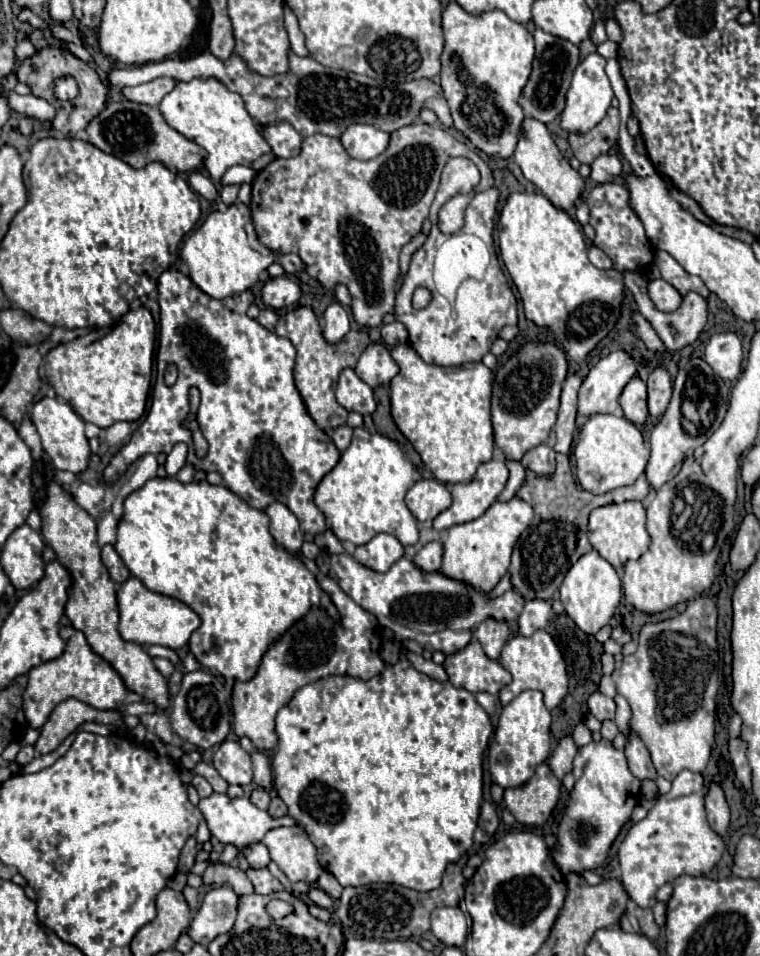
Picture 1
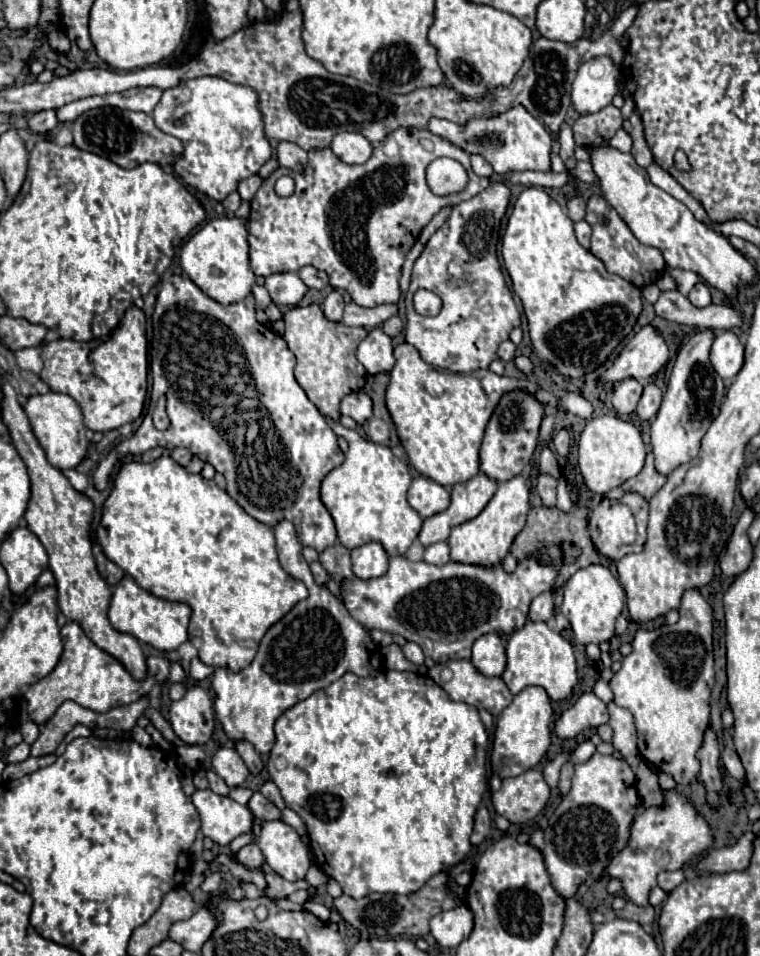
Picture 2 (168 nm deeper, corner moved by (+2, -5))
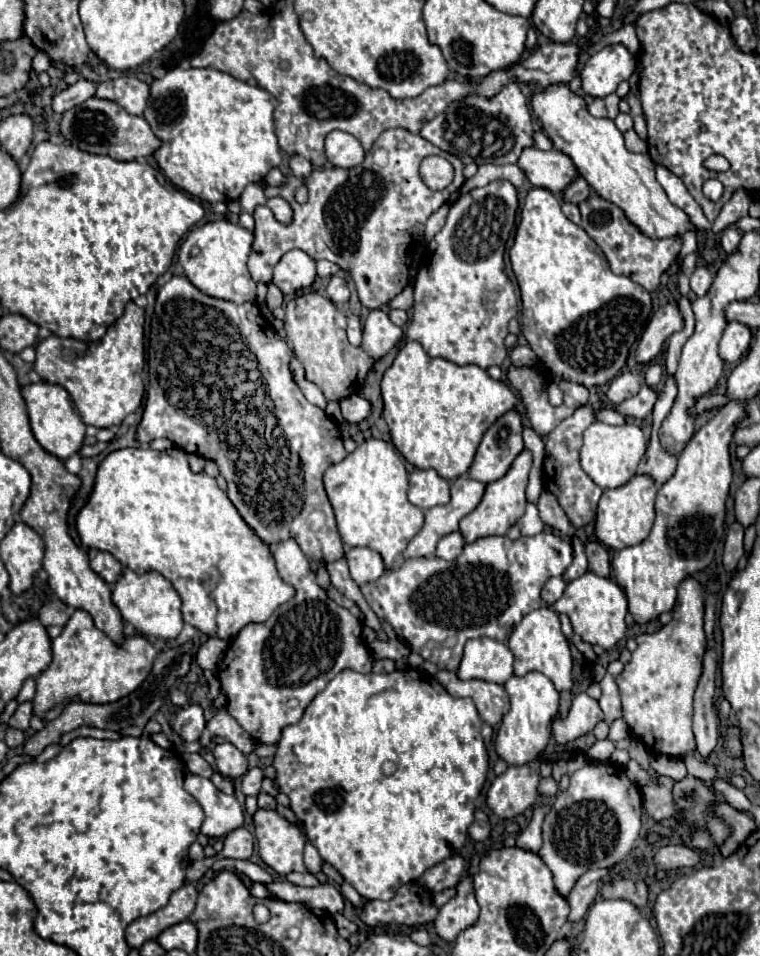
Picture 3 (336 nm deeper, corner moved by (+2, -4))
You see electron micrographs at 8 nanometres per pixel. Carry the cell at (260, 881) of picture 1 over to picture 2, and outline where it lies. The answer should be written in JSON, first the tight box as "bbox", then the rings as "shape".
{"bbox":[267,873,309,897],"shape":[[[269,873],[267,875],[267,897],[287,897],[289,893],[295,893],[297,889],[307,889],[309,883],[307,879],[299,879],[299,881],[285,881],[283,877],[279,877],[277,873]]]}

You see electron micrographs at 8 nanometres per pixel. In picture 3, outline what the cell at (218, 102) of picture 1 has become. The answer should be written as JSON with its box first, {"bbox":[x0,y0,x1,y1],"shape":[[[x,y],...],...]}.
{"bbox":[143,68,281,204],"shape":[[[173,68],[151,84],[151,98],[143,116],[153,132],[163,140],[163,146],[155,152],[155,160],[167,178],[187,194],[215,204],[237,200],[249,182],[263,182],[267,170],[281,162],[273,130],[275,106],[277,100],[267,90],[251,86],[225,72],[211,68]]]}

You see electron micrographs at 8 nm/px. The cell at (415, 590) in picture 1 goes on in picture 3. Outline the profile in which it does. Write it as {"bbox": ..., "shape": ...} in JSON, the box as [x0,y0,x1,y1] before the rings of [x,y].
{"bbox":[361,528,571,670],"shape":[[[545,528],[535,536],[521,536],[515,542],[505,536],[481,538],[467,544],[451,562],[437,556],[403,560],[385,570],[377,582],[363,584],[361,592],[377,618],[387,620],[415,654],[421,654],[439,670],[457,670],[467,640],[479,636],[505,640],[507,632],[527,612],[543,606],[539,596],[543,584],[553,576],[561,576],[571,562],[571,542]]]}

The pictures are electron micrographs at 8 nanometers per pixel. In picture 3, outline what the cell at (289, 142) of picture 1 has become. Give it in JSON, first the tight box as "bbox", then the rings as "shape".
{"bbox":[289,154,313,178],"shape":[[[295,154],[295,156],[289,158],[289,168],[291,168],[291,172],[293,172],[297,178],[307,178],[307,176],[311,174],[311,170],[313,170],[311,162],[309,162],[307,158],[299,156],[299,154]]]}

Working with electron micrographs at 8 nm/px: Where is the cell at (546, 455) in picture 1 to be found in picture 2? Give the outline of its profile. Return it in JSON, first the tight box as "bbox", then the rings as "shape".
{"bbox":[537,475,557,507],"shape":[[[539,475],[539,483],[537,483],[537,493],[543,501],[545,507],[553,507],[557,497],[555,497],[555,491],[557,491],[557,481],[549,475]]]}

